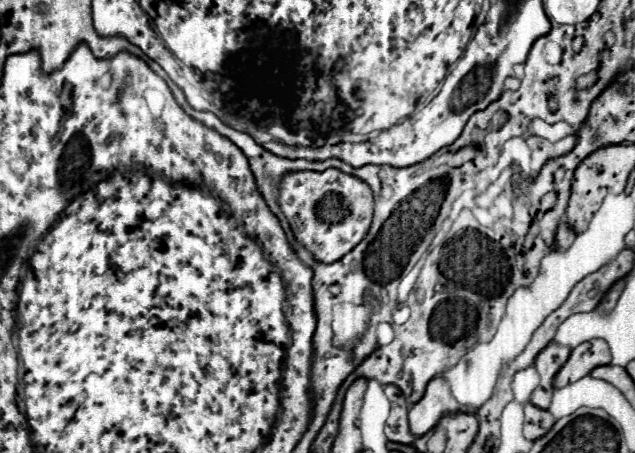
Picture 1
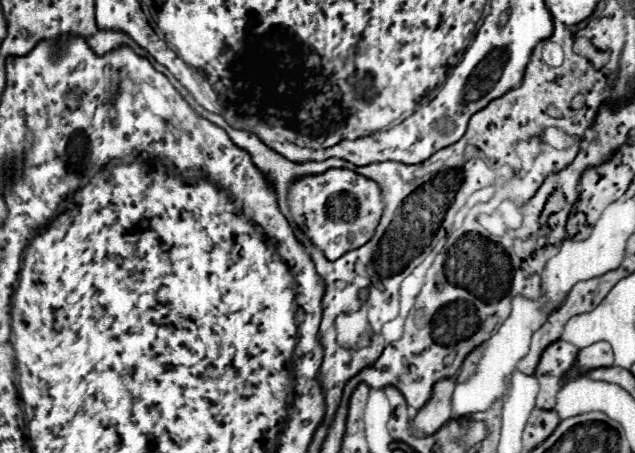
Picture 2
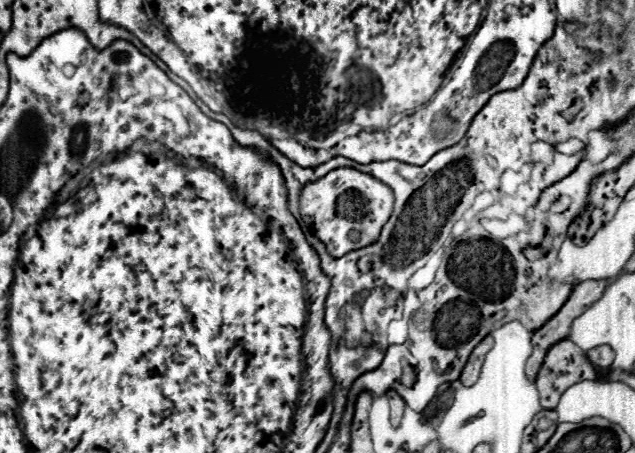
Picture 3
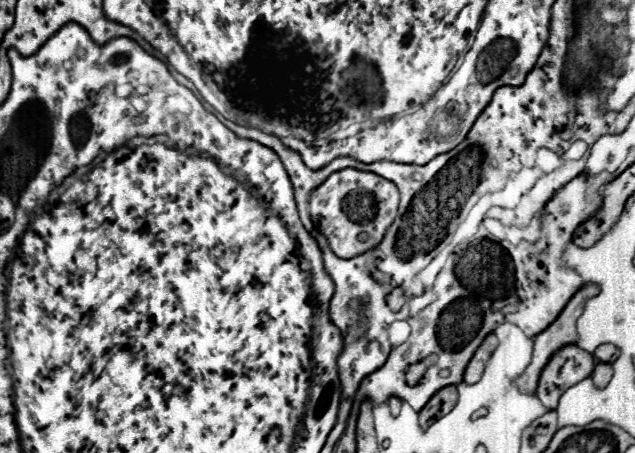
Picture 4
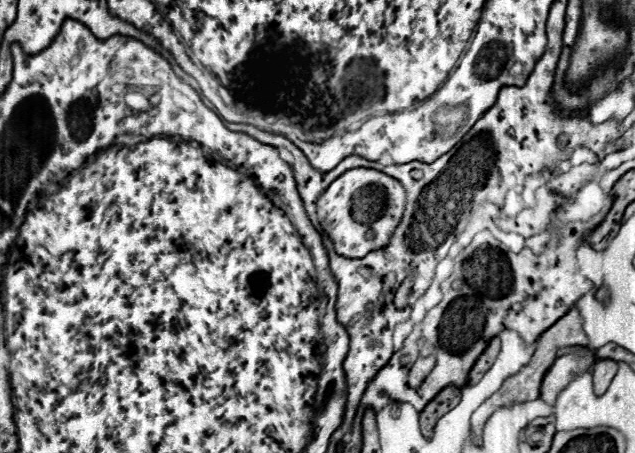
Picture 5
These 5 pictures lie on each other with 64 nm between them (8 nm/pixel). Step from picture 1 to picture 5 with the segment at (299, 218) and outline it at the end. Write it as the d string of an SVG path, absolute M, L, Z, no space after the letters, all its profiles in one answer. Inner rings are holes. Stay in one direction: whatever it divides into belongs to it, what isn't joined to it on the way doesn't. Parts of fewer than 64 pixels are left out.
M354 168L330 184L318 198L316 208L318 220L324 232L332 238L336 252L346 258L364 258L366 254L388 246L404 216L406 190L396 178L380 170Z

